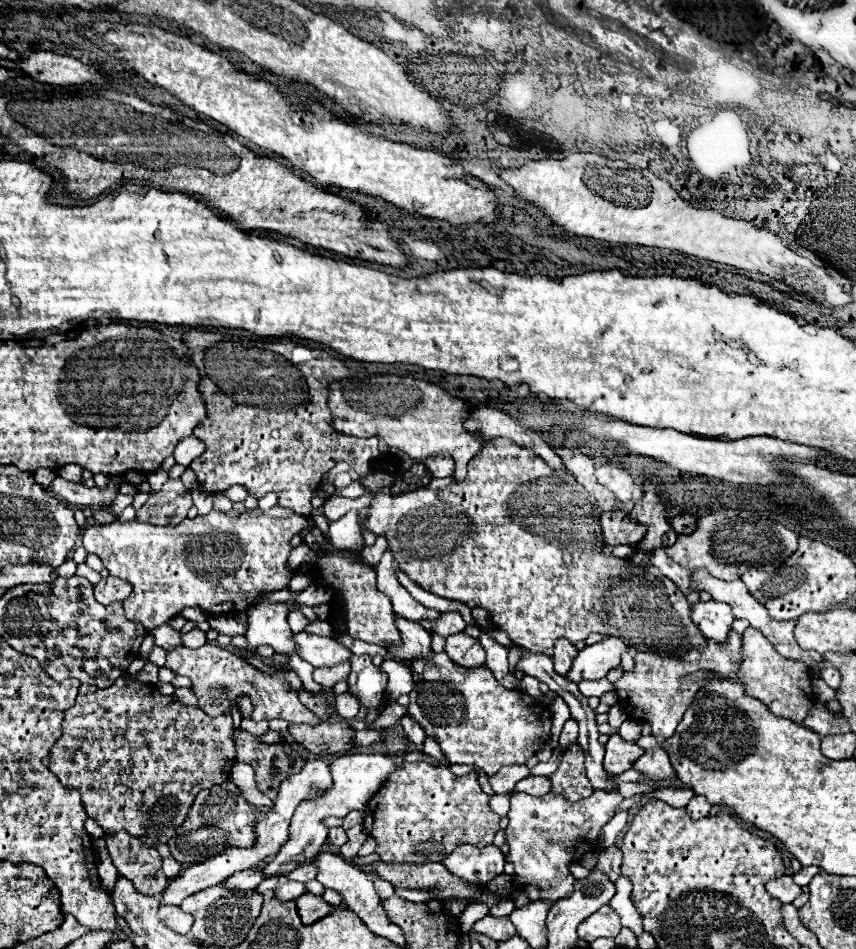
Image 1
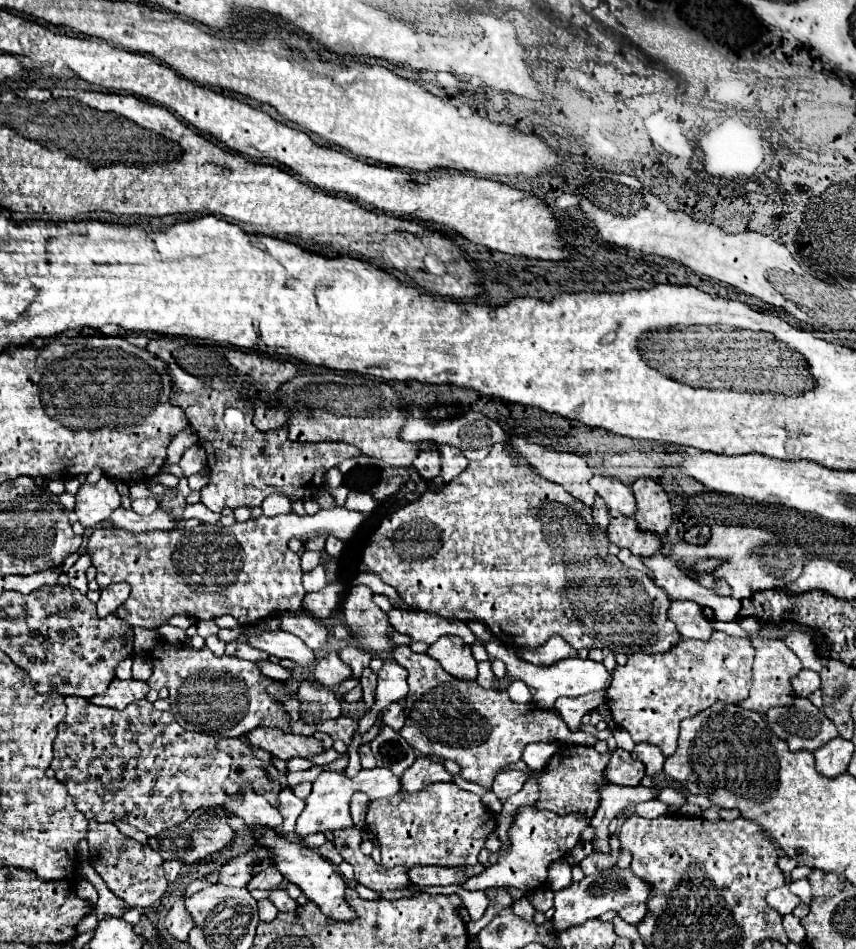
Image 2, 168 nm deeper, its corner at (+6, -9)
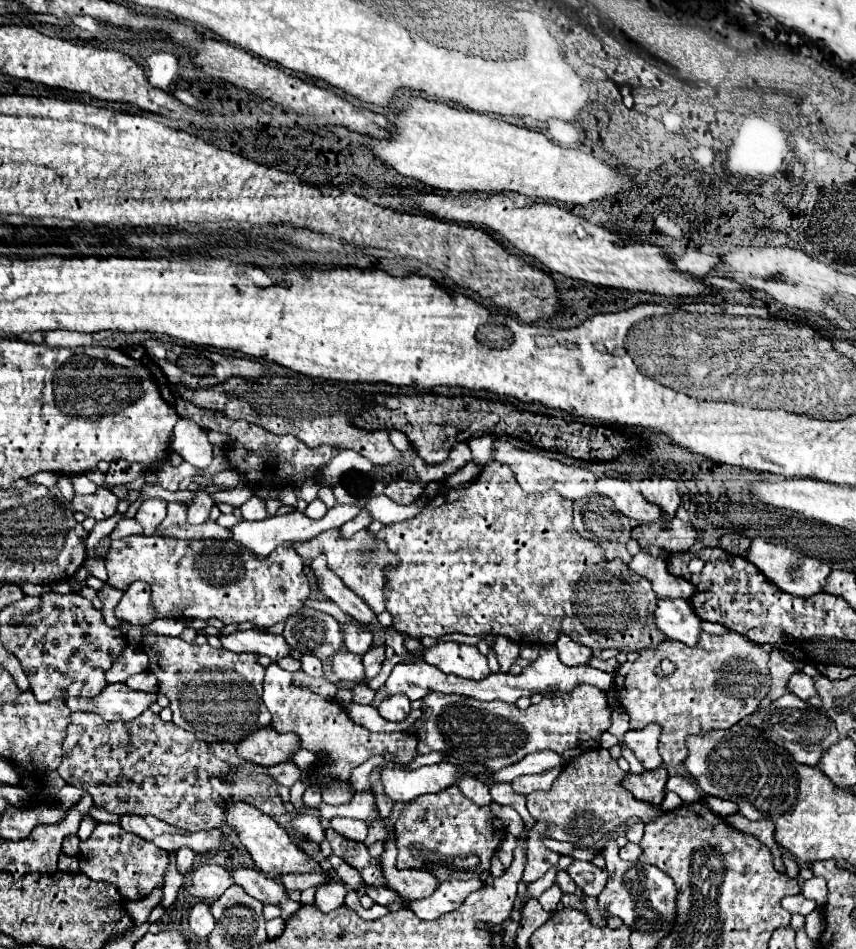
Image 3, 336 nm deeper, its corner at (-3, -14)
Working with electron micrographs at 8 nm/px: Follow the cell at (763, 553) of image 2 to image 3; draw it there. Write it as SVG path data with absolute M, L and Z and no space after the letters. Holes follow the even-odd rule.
M759 537L751 539L751 545L747 549L745 559L751 561L771 583L775 583L775 587L779 587L781 591L787 591L791 595L799 595L799 597L809 597L809 595L823 591L825 579L831 573L831 567L825 561L807 557L805 553L795 551L795 549L787 549L783 545L767 543L765 539L759 539Z

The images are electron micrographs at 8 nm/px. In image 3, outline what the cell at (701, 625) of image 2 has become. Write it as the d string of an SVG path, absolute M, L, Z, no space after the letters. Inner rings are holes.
M659 599L655 609L657 627L673 641L689 647L699 643L701 619L695 615L689 599Z

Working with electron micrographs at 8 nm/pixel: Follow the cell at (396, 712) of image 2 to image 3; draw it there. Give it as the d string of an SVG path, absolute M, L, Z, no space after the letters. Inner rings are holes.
M393 695L381 701L379 713L387 721L405 721L405 717L411 711L411 701L405 695Z

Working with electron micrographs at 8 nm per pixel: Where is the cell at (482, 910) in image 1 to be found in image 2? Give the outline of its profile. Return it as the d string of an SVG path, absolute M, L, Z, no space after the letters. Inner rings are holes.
M409 884L407 888L410 888L419 893L429 893L432 895L450 895L453 893L458 894L460 898L462 898L463 904L467 908L468 914L472 921L481 919L489 905L489 901L483 891L464 890L464 888L459 885L450 885L447 887L419 887L413 884Z

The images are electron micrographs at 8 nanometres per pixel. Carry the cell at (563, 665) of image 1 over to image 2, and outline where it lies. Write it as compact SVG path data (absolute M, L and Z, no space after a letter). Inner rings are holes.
M552 636L544 646L538 646L534 650L518 650L516 652L518 658L524 658L534 664L544 664L544 666L550 666L558 660L564 660L564 658L570 658L576 654L578 652L562 636Z

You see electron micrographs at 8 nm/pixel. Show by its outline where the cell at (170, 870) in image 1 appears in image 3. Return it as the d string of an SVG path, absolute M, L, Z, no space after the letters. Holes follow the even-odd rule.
M183 847L175 853L175 865L177 865L177 871L181 875L187 875L187 871L191 869L193 865L193 859L195 859L195 853L189 849L189 847Z

